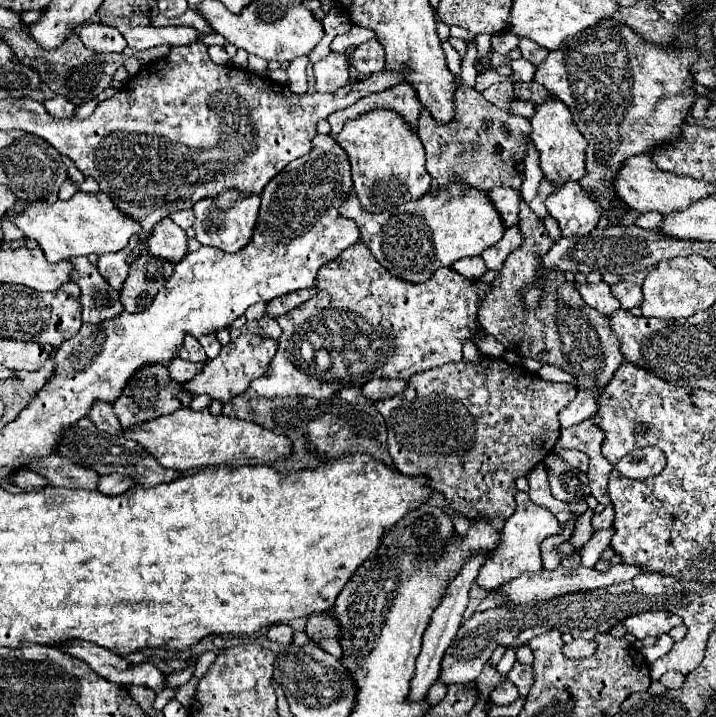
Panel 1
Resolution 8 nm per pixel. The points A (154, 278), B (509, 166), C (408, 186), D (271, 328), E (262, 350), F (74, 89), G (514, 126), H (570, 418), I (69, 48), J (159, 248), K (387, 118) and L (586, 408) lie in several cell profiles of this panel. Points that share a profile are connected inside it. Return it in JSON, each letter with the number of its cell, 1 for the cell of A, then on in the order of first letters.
{"A":1,"B":2,"C":3,"D":4,"E":5,"F":6,"G":2,"H":7,"I":6,"J":8,"K":3,"L":7}

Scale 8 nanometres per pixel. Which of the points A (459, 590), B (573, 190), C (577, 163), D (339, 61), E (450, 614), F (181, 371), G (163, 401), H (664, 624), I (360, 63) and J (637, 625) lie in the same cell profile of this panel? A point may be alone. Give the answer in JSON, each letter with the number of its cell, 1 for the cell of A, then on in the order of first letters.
{"A":1,"B":2,"C":3,"D":4,"E":1,"F":5,"G":6,"H":7,"I":8,"J":7}

